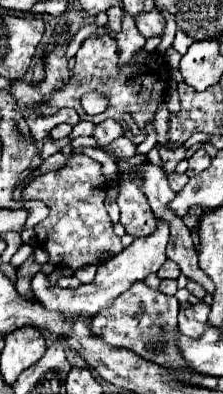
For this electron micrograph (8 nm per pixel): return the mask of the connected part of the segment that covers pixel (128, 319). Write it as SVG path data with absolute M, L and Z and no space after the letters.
M139 281L139 283L133 283L129 291L119 295L115 299L113 307L99 311L93 319L91 329L103 341L113 343L115 347L125 347L151 363L157 363L161 367L175 369L175 371L191 371L193 373L193 369L187 367L187 361L183 359L183 355L177 349L177 339L179 339L177 311L179 311L179 303L175 297L163 295L161 291L155 291L155 289L149 289L143 281Z

